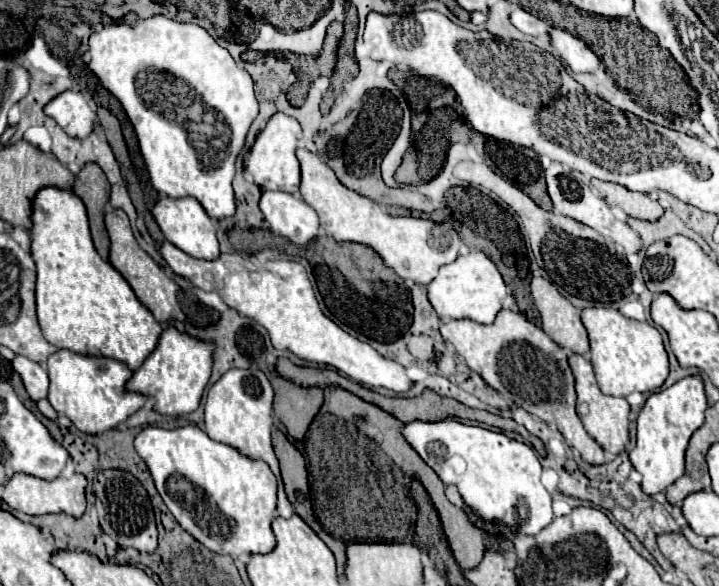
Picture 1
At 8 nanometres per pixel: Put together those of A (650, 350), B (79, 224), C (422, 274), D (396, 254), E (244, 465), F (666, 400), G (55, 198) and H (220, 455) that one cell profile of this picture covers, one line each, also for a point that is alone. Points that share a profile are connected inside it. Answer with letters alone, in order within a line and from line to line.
A
B G
C D
E H
F

